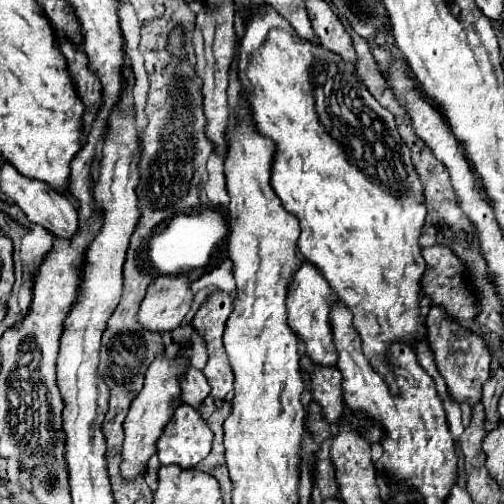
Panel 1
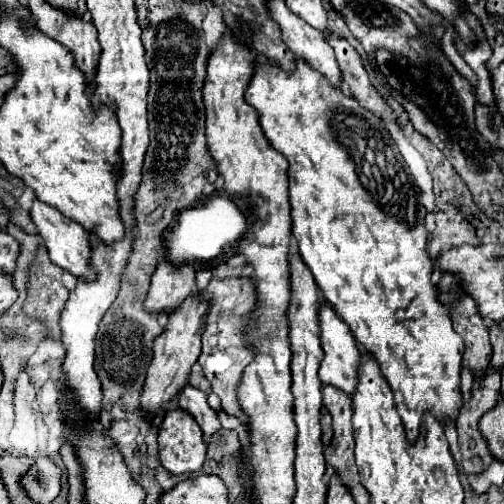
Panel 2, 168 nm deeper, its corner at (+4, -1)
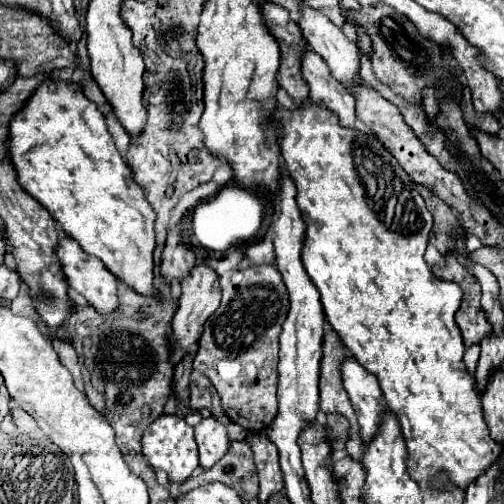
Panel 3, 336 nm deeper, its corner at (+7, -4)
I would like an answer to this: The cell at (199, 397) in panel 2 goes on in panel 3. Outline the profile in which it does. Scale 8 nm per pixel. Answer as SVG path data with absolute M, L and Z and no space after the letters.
M208 417L196 427L196 443L200 449L200 467L210 469L214 467L228 451L230 439L226 427L216 419Z

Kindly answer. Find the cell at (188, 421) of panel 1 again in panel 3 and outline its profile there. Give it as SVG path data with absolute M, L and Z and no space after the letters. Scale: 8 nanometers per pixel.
M160 415L156 421L152 421L146 427L146 431L142 435L142 455L144 455L144 461L152 469L164 471L172 483L182 483L198 467L194 429L178 415Z

